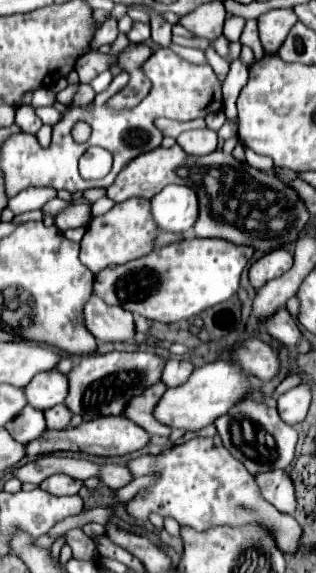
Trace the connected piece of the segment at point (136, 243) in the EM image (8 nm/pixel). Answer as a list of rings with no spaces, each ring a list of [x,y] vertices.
[[[128,199],[122,203],[116,203],[106,215],[94,217],[86,233],[80,241],[80,261],[92,271],[100,273],[100,269],[106,269],[110,265],[124,265],[136,257],[142,257],[154,249],[152,241],[158,233],[156,223],[150,217],[150,201],[146,199]]]

